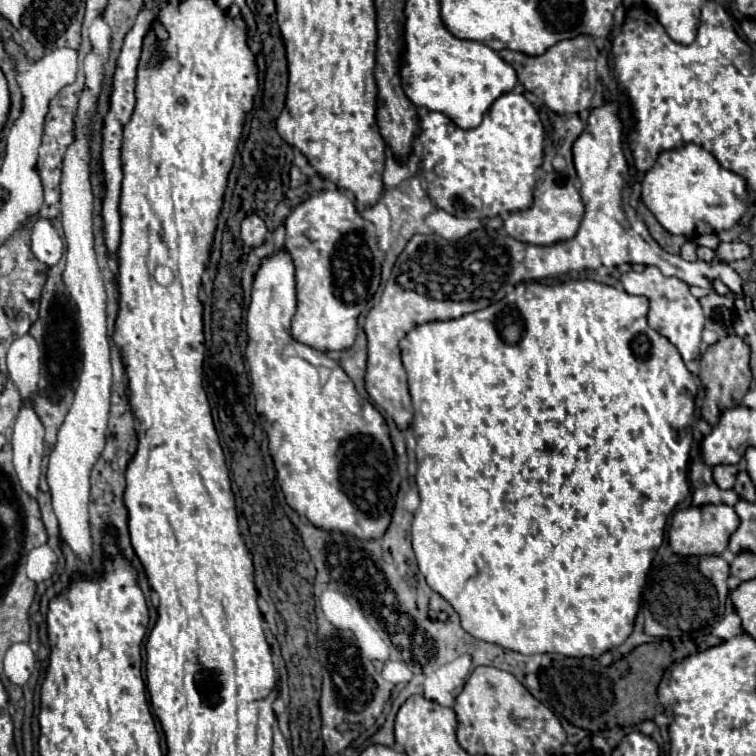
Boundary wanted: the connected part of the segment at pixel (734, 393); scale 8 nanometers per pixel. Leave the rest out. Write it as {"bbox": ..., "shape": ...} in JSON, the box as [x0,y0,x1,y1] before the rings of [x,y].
{"bbox":[700,335,752,411],"shape":[[[736,335],[710,345],[704,351],[704,355],[700,357],[700,381],[704,381],[708,387],[712,387],[712,385],[720,387],[720,399],[718,399],[720,411],[740,405],[744,395],[748,393],[750,379],[752,379],[748,361],[750,361],[750,347],[746,345],[744,339],[740,339]]]}

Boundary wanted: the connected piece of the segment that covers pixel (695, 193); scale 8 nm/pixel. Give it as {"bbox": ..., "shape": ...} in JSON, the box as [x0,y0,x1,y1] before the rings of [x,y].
{"bbox":[642,145,748,239],"shape":[[[698,145],[664,151],[642,181],[642,201],[672,235],[694,239],[698,233],[732,229],[746,213],[748,191],[740,175],[720,167],[716,157]]]}

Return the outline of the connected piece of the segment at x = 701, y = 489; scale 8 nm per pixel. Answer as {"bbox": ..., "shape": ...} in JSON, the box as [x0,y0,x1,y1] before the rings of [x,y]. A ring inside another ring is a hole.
{"bbox":[690,461,738,505],"shape":[[[694,461],[690,467],[690,483],[692,483],[692,505],[708,505],[708,503],[724,503],[734,505],[738,495],[734,490],[722,490],[712,479],[712,469],[702,461]]]}

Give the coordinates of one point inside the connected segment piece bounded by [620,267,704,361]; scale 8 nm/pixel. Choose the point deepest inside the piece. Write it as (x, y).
(674, 312)

